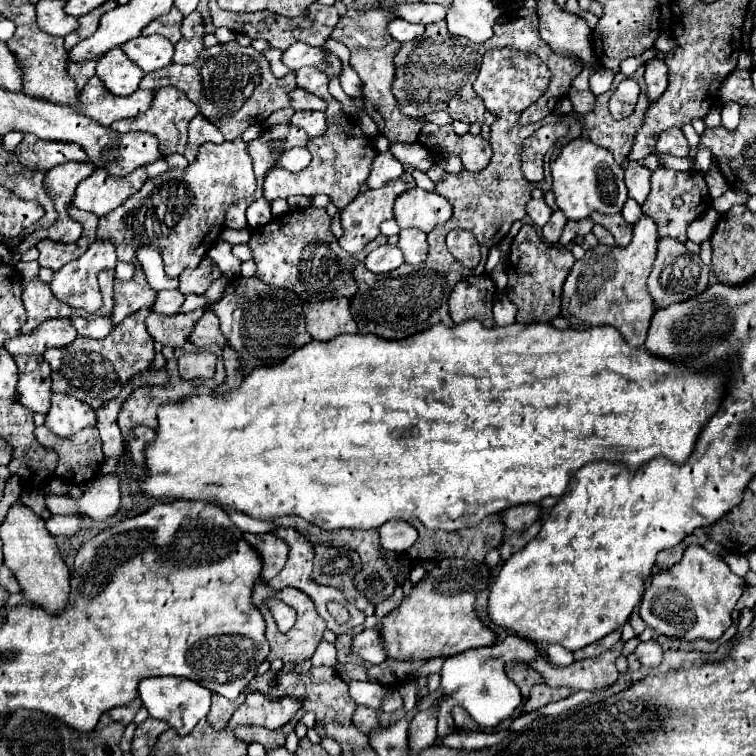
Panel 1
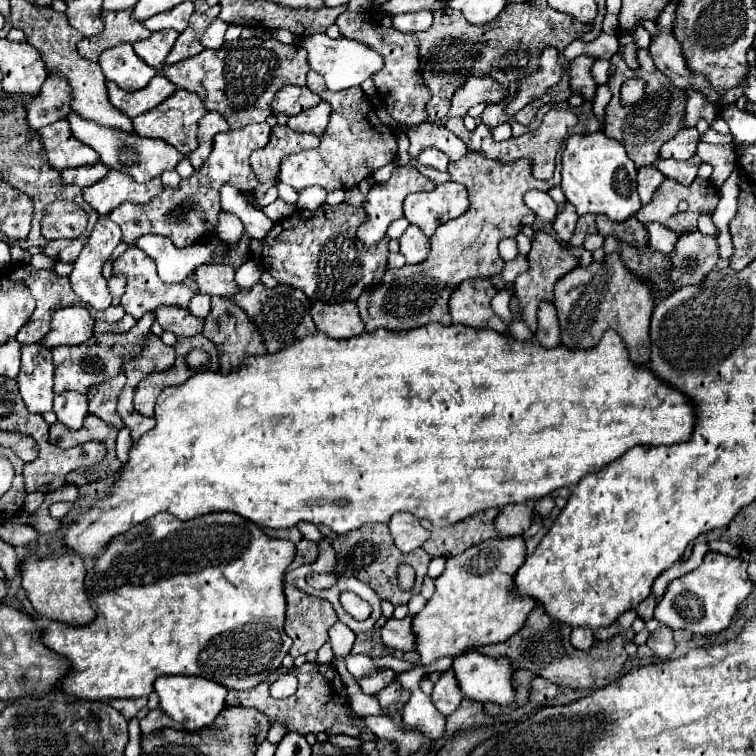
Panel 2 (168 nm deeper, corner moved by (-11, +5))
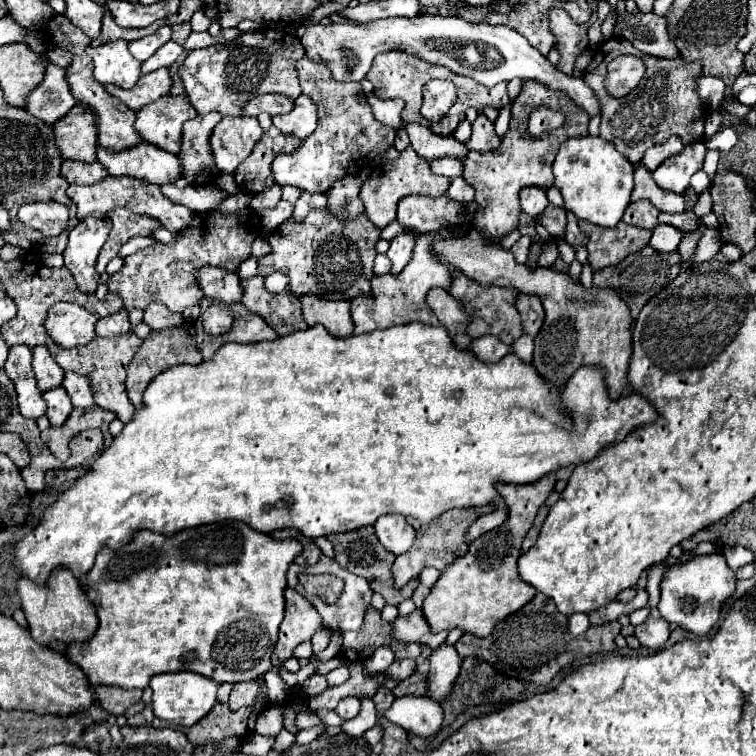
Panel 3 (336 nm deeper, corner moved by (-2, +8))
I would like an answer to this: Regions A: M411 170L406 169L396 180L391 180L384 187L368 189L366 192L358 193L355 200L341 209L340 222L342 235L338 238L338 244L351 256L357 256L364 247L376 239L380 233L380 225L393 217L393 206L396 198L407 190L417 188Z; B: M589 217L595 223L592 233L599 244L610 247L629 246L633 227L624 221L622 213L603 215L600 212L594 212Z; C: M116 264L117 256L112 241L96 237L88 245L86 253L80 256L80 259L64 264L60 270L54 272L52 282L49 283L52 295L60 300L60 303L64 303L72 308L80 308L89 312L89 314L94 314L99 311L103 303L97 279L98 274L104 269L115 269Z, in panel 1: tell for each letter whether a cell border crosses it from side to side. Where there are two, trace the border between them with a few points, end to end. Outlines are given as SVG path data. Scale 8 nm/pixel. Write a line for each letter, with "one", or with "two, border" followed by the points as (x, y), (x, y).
A: one
B: two, border (595, 224), (601, 225), (611, 235), (616, 244)
C: one

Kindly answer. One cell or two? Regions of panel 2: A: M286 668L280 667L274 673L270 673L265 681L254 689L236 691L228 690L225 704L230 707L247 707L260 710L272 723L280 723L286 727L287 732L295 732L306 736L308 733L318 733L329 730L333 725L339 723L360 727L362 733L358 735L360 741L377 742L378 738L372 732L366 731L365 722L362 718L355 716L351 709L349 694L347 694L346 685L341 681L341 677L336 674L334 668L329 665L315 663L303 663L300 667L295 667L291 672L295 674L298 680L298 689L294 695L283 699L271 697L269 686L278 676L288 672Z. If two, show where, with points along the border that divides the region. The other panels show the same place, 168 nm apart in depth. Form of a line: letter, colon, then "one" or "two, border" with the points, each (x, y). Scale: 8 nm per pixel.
A: one

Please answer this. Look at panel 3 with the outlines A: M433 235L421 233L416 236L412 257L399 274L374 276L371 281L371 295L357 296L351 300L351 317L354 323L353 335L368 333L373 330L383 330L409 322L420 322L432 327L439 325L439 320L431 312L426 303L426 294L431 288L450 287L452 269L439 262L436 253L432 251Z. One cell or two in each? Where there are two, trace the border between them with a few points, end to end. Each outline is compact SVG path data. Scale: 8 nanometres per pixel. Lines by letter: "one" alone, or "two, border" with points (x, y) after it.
A: one

